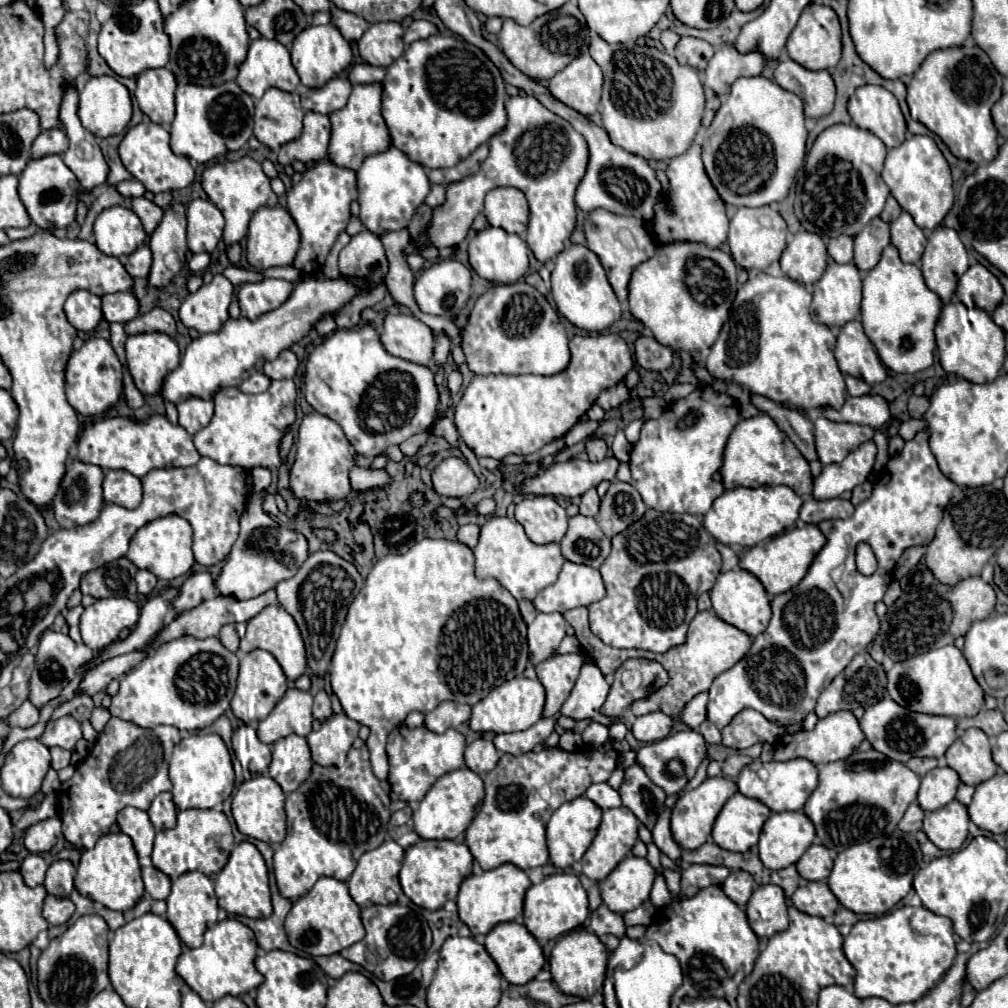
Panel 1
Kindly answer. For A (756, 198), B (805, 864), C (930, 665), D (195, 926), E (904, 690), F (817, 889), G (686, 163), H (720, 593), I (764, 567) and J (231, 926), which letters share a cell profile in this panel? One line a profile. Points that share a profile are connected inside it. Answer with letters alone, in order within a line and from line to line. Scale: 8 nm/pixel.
A
B
C E
D
F
G
H
I
J

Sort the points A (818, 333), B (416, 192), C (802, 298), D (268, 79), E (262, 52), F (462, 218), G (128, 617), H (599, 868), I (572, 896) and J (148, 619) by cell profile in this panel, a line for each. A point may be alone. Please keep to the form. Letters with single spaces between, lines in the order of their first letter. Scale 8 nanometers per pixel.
A C
B
D E
F
G
H
I
J

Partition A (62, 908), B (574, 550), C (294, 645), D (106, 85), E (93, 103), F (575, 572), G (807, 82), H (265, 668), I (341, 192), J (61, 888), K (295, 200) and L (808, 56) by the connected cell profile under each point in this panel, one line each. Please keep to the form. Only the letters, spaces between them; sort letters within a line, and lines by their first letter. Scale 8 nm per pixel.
A
B
C
D E
F
G
H
I K
J
L

